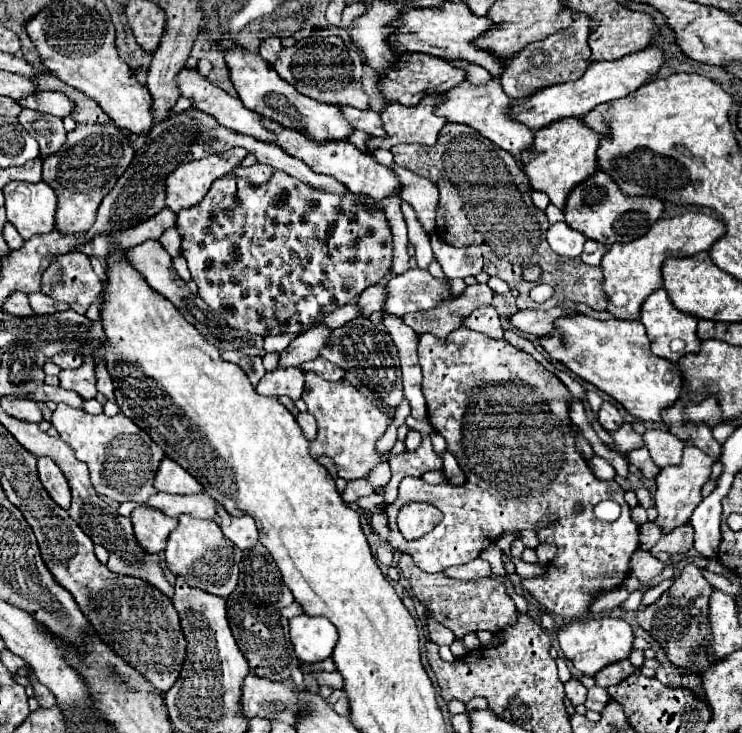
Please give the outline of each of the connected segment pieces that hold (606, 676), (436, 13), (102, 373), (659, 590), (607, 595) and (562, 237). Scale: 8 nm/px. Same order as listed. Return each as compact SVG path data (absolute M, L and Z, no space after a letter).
M628 659L626 661L618 661L616 665L608 665L606 671L598 673L594 679L600 687L608 687L608 685L618 685L620 681L624 681L628 675L632 675L638 667L634 667Z
M446 1L442 9L406 9L402 13L402 19L396 23L398 35L390 37L390 43L394 45L396 51L402 53L428 53L434 57L442 59L464 59L470 63L476 63L484 67L494 79L500 79L506 61L498 61L494 53L486 53L486 49L478 49L474 45L476 37L482 33L494 29L494 23L486 15L474 15L464 1L460 3L450 3Z
M98 361L96 363L96 377L98 377L98 391L106 397L106 399L110 399L110 401L114 401L114 385L112 385L112 377L110 377L110 373L106 371L106 365L102 363L102 361Z
M664 579L664 581L660 581L656 587L652 587L652 589L648 589L646 591L646 595L644 595L644 599L642 599L642 603L644 605L650 605L650 603L654 603L668 587L672 585L672 579Z
M616 587L616 589L612 589L612 591L604 591L604 593L600 593L600 595L594 599L590 611L592 611L592 613L612 611L612 609L620 607L626 599L628 599L628 591L626 591L624 587Z
M564 221L554 223L548 229L548 243L550 243L552 251L556 251L562 257L580 257L584 241L586 241L586 237L582 233L570 229L570 225L564 225Z

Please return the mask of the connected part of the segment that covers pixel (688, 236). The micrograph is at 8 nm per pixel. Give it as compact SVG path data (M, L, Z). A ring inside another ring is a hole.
M690 211L678 217L660 219L654 223L654 227L640 239L632 243L618 243L608 249L608 253L602 259L604 269L604 291L610 297L608 299L608 311L616 319L638 319L640 305L644 299L662 287L662 263L668 257L690 257L700 251L708 251L724 233L726 225L722 219L702 213L702 211Z

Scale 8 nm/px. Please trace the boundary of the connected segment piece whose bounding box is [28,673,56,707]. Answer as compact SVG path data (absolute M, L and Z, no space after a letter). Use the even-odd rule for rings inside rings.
M28 674L28 677L31 679L32 686L34 691L36 691L36 699L38 699L38 703L40 703L40 707L52 707L54 703L56 703L56 699L54 699L54 695L52 695L52 691L48 689L48 687L44 687L44 685L40 685L33 674Z

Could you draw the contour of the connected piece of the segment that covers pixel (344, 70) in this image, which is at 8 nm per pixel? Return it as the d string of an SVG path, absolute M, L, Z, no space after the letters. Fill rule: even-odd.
M316 5L312 9L310 19L306 19L300 33L296 33L296 45L290 49L282 49L274 69L278 75L294 85L298 93L312 97L320 103L330 105L350 105L358 109L370 109L368 95L362 89L362 59L354 47L348 47L340 37L320 37L314 33L314 23L322 21L324 5Z

